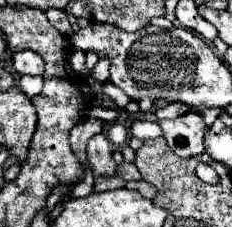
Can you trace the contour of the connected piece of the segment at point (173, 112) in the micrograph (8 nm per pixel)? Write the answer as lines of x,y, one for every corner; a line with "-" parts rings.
174,102
174,104
168,104
164,108
154,110
156,118
178,118
178,116
188,114
188,112
190,112
190,108
186,104
180,104
180,102

